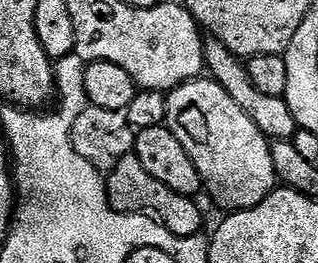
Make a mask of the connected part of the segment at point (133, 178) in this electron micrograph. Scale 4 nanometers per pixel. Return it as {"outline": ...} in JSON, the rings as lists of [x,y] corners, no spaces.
{"outline":[[[133,155],[120,159],[114,170],[105,178],[106,194],[110,200],[110,206],[117,213],[144,213],[148,217],[161,221],[168,231],[172,231],[181,237],[197,237],[202,230],[202,209],[195,198],[185,197],[172,187],[164,187],[160,179],[152,179],[148,171],[144,171],[144,163]]]}

